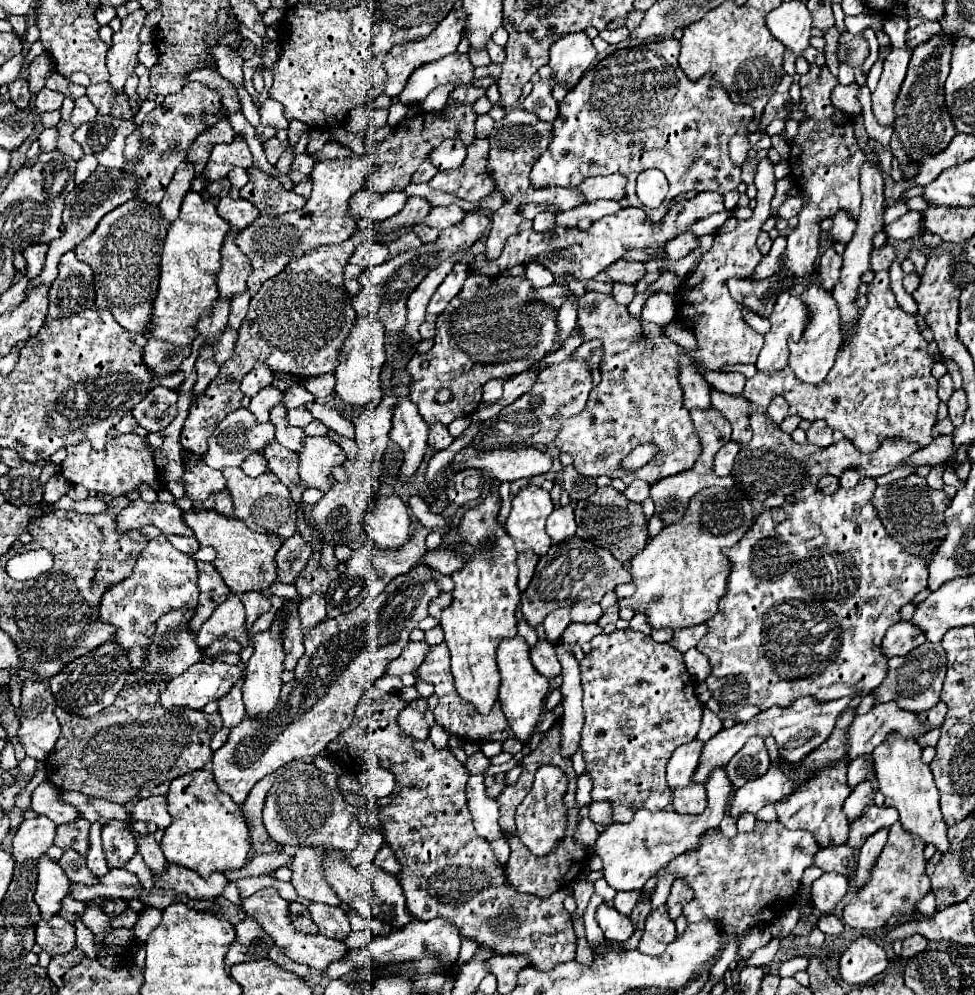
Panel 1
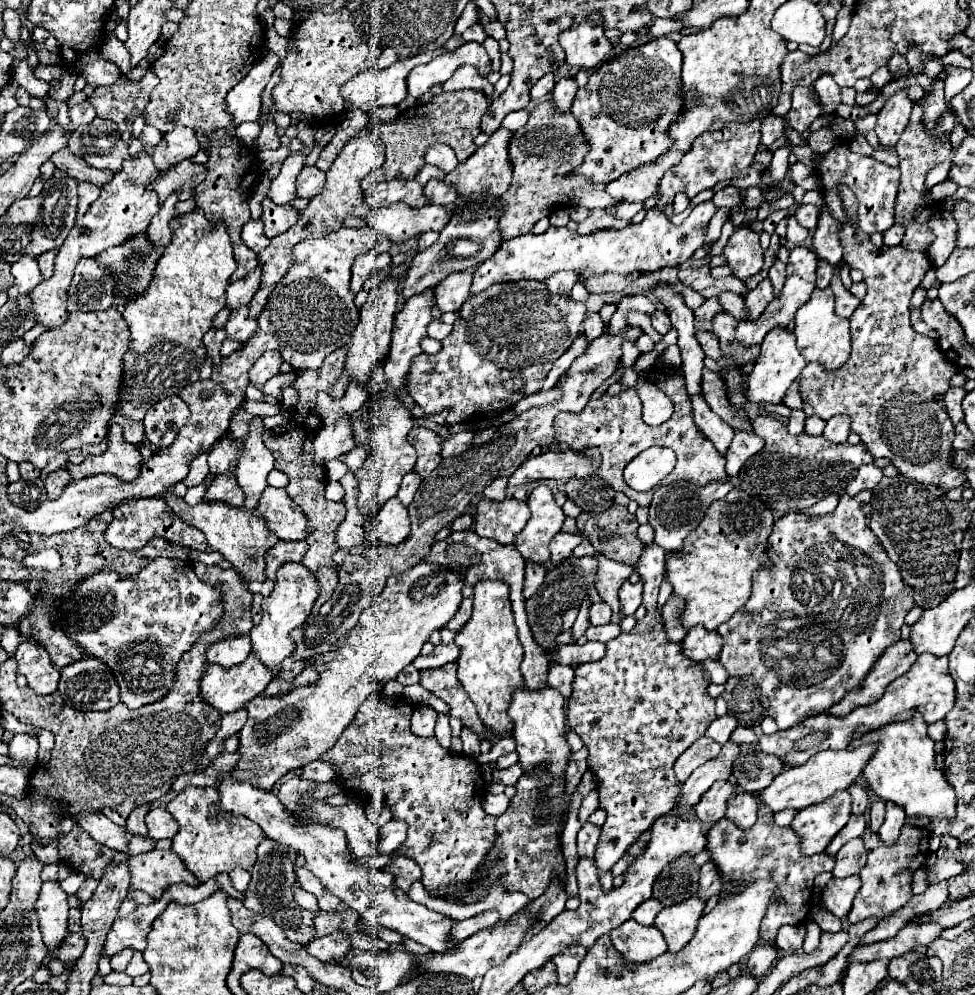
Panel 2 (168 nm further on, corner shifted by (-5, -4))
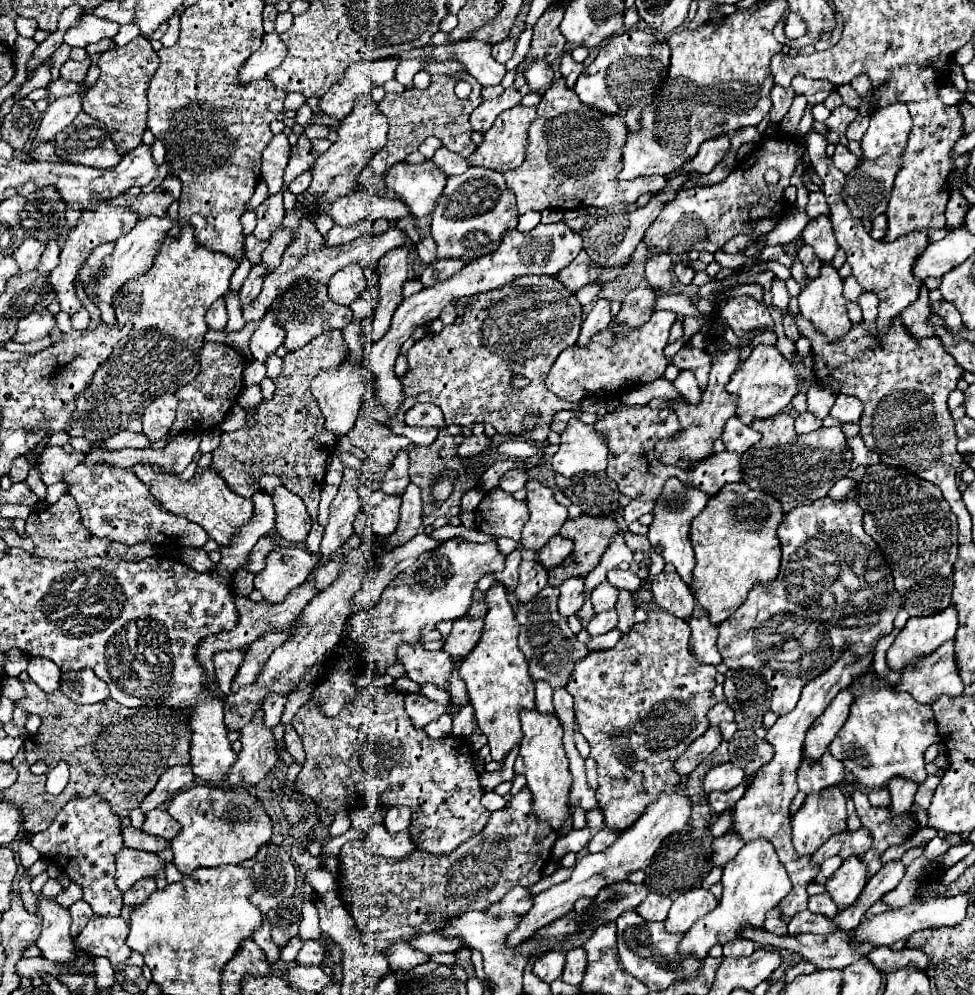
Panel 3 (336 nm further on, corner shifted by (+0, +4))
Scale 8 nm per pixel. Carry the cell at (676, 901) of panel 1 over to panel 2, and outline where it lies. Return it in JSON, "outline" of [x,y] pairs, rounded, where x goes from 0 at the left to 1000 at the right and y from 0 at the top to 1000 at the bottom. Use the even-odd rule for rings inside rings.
{"outline":[[[724,866],[718,872],[718,894],[716,894],[716,903],[718,905],[726,905],[728,901],[738,896],[738,876],[734,876],[734,868]]]}

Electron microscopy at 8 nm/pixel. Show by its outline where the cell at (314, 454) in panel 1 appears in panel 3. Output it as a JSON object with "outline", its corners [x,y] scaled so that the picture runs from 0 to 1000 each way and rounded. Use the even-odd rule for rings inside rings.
{"outline":[[[356,360],[354,366],[327,376],[319,384],[319,394],[321,394],[323,402],[327,404],[327,410],[333,418],[333,428],[331,428],[333,432],[344,434],[346,438],[354,438],[364,428],[364,420],[366,420],[366,414],[368,414],[368,408],[370,408],[370,400],[376,392],[376,386],[372,386],[372,382],[376,382],[376,374],[372,374],[370,368],[362,368],[362,364]]]}

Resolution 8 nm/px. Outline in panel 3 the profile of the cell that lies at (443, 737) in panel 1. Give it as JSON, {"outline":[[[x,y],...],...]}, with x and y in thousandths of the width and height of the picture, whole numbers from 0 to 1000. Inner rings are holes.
{"outline":[[[461,718],[450,720],[446,726],[442,726],[442,728],[436,730],[436,736],[438,736],[442,742],[461,740],[461,738],[463,738],[463,720],[461,720]]]}

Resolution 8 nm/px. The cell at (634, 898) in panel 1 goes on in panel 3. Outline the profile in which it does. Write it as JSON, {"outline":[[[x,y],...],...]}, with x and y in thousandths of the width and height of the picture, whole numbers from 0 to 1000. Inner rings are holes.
{"outline":[[[666,898],[653,913],[651,917],[662,923],[662,925],[682,925],[684,917],[688,913],[688,903],[680,898]]]}

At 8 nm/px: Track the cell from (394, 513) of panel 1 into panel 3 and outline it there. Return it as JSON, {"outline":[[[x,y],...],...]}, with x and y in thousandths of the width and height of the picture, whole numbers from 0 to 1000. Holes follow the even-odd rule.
{"outline":[[[385,492],[376,498],[372,498],[372,513],[378,521],[383,535],[389,541],[401,539],[409,529],[409,509],[411,501],[395,496],[391,492]]]}

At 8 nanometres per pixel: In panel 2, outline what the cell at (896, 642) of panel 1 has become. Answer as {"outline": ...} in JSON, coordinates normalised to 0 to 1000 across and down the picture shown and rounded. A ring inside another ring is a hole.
{"outline":[[[921,643],[919,647],[915,647],[915,651],[907,653],[903,663],[898,663],[898,667],[892,671],[890,679],[878,693],[870,695],[859,708],[849,712],[849,718],[864,722],[868,720],[868,716],[878,714],[880,710],[890,710],[903,704],[903,699],[907,699],[909,695],[909,689],[927,675],[931,675],[931,671],[939,665],[939,661],[942,657],[935,653],[933,645]]]}

